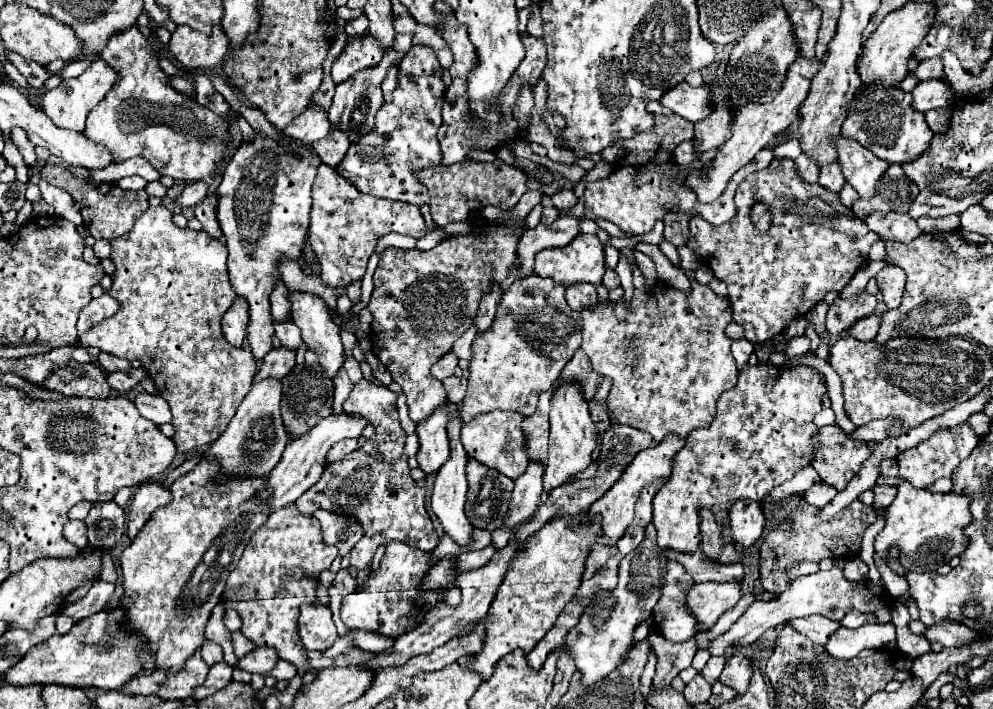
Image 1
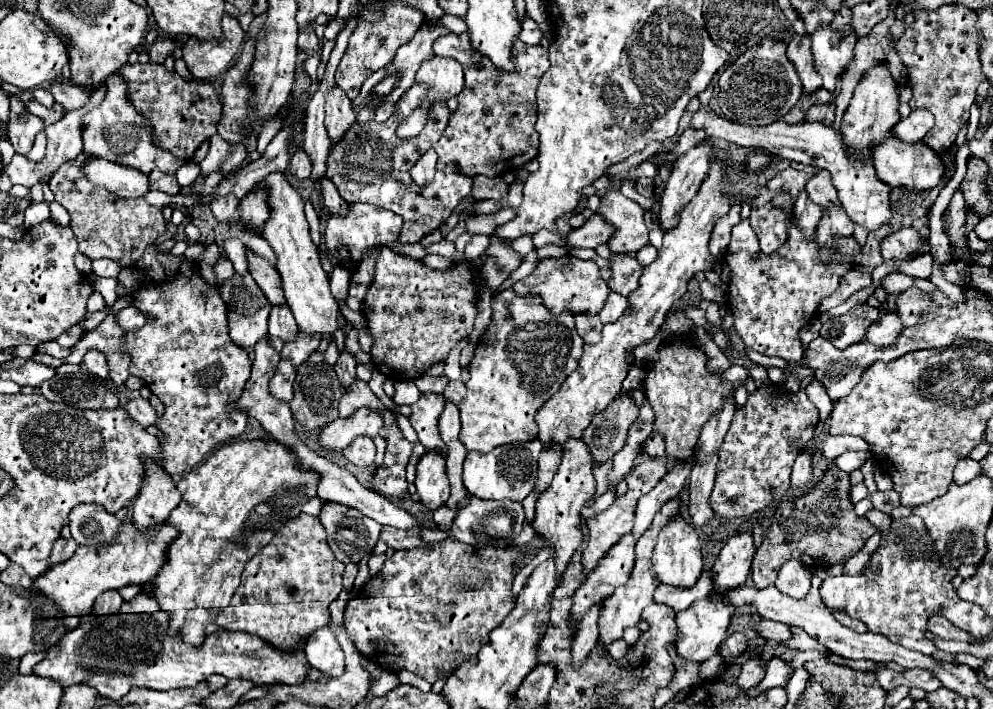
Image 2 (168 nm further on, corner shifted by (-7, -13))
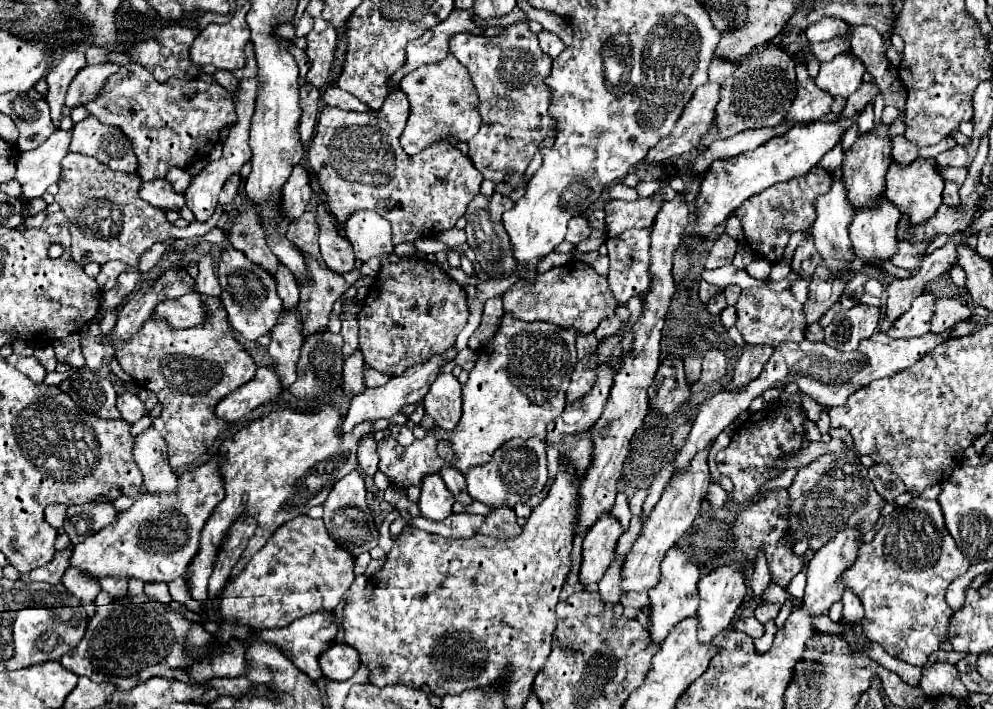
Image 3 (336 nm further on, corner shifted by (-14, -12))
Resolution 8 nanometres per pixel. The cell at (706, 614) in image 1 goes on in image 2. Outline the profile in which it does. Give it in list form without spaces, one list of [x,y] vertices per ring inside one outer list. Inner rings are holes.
[[[713,597],[695,601],[689,609],[677,613],[677,653],[691,659],[691,661],[705,661],[713,657],[719,649],[719,645],[727,639],[727,629],[733,619],[735,607],[725,601],[715,601]]]

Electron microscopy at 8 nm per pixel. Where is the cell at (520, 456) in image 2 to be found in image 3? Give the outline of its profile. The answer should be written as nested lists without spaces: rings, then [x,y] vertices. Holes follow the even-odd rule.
[[[512,438],[504,442],[492,456],[488,464],[474,466],[466,474],[466,486],[468,494],[472,500],[482,502],[490,508],[500,508],[508,506],[514,508],[518,502],[528,502],[534,494],[540,494],[546,480],[548,480],[548,470],[546,470],[546,444],[540,438]]]

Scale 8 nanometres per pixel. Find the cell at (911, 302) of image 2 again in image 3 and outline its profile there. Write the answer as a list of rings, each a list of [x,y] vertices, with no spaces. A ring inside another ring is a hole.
[[[938,298],[936,314],[932,318],[932,332],[940,334],[940,332],[952,328],[954,324],[958,324],[962,320],[970,320],[970,318],[972,318],[972,310],[968,306],[964,306],[962,302],[958,302],[954,298]]]

